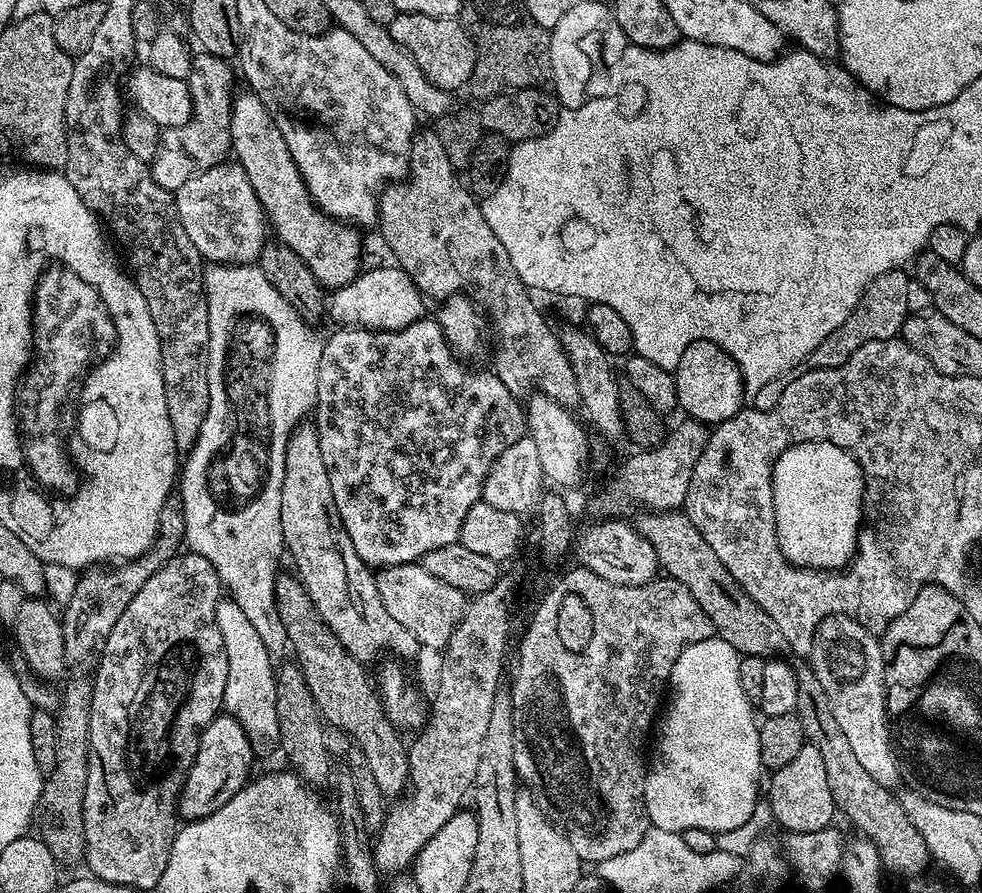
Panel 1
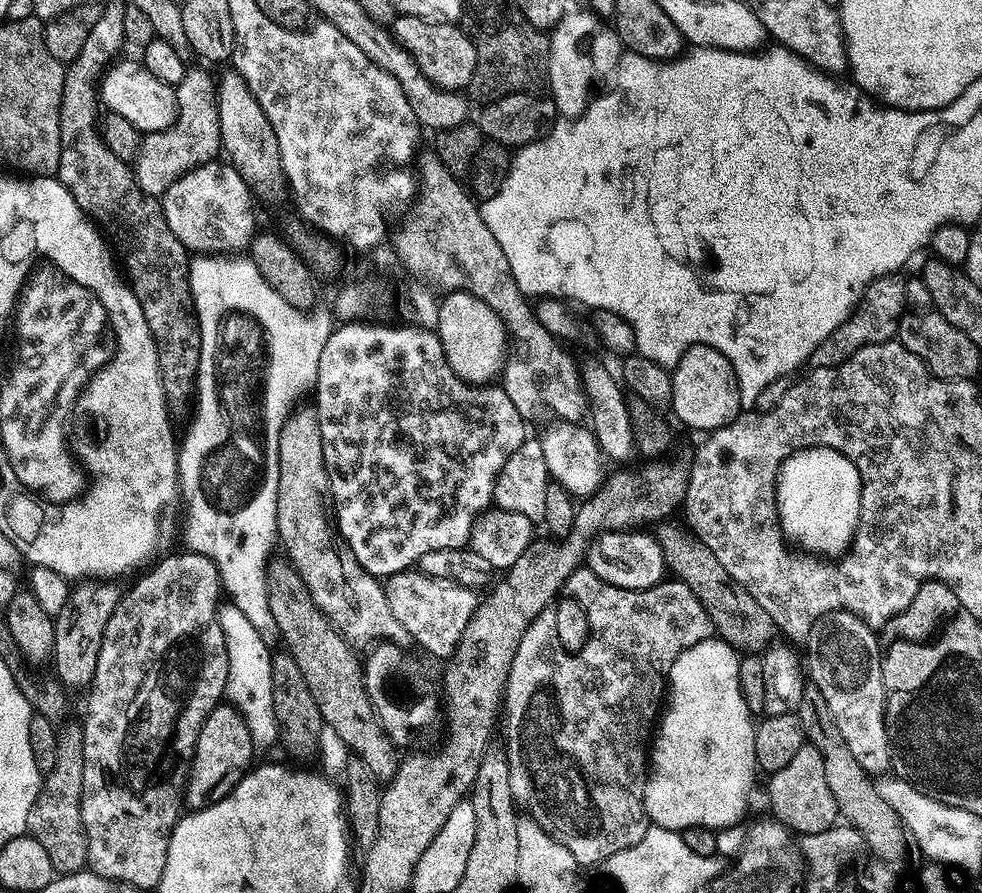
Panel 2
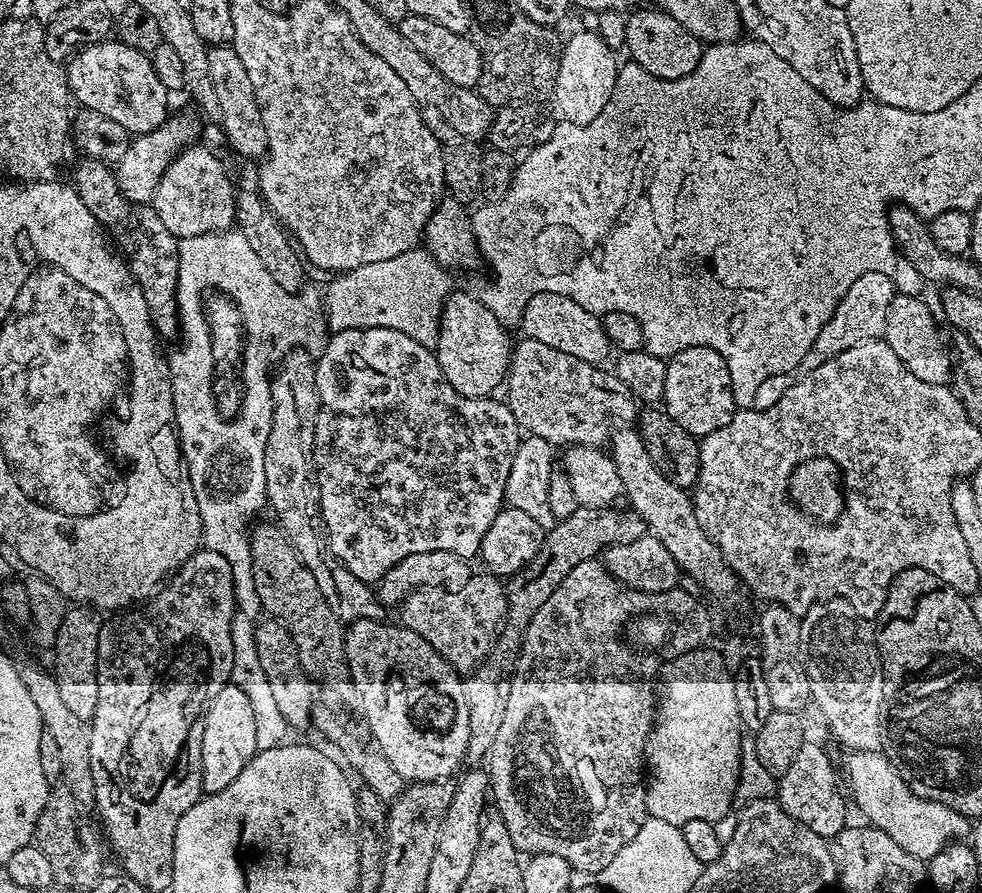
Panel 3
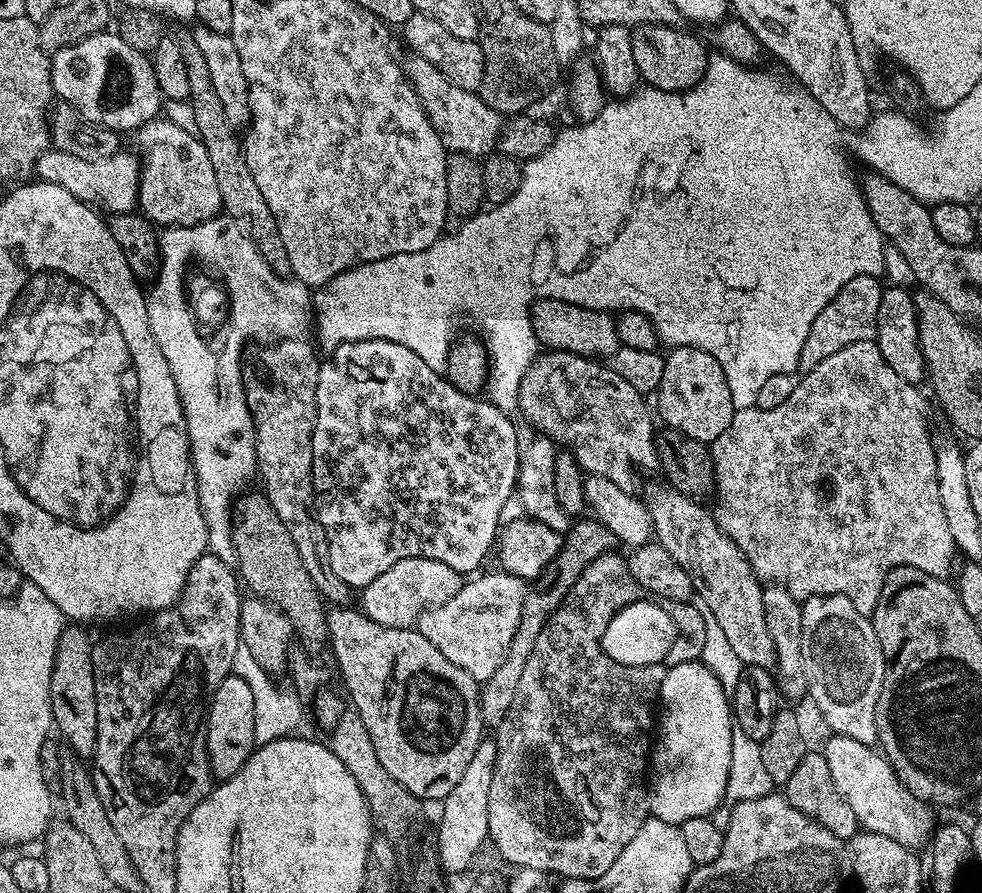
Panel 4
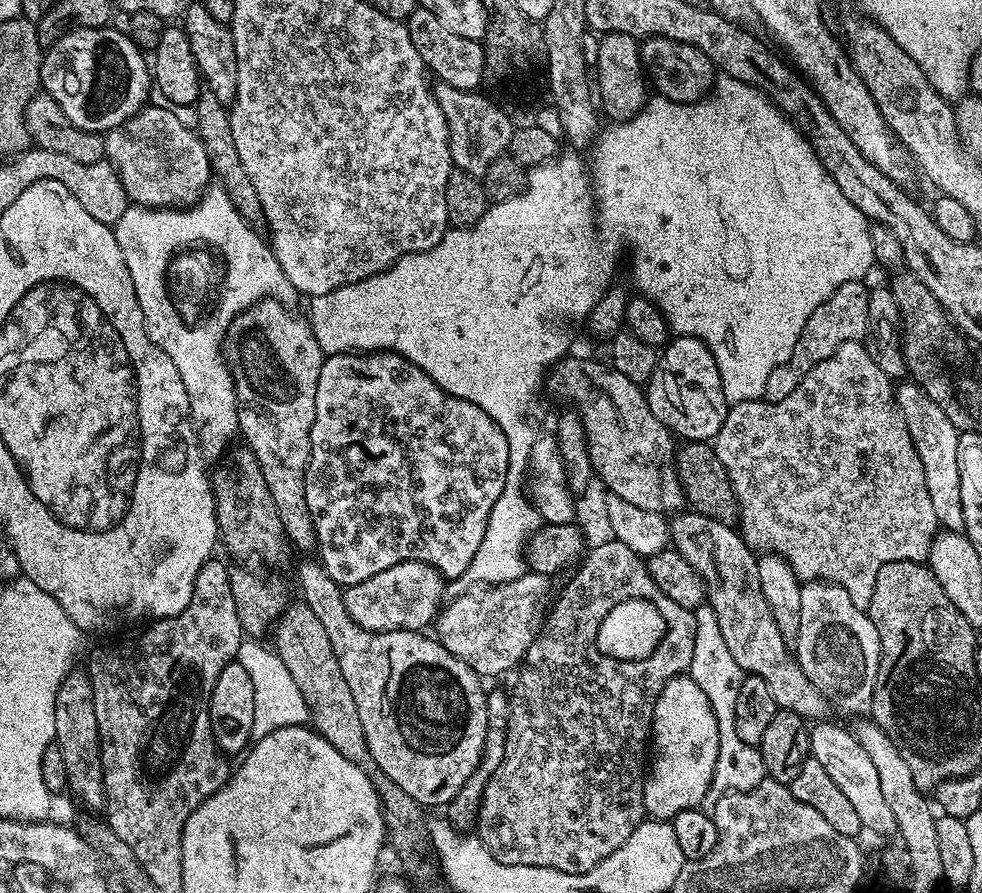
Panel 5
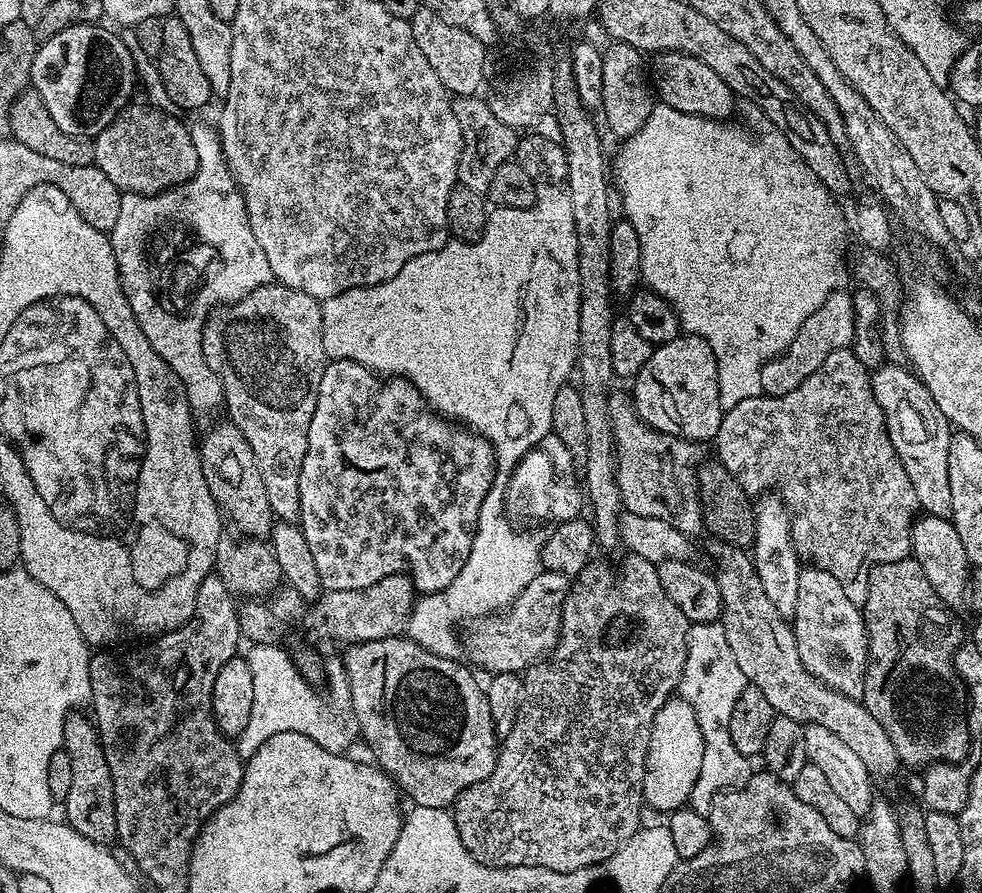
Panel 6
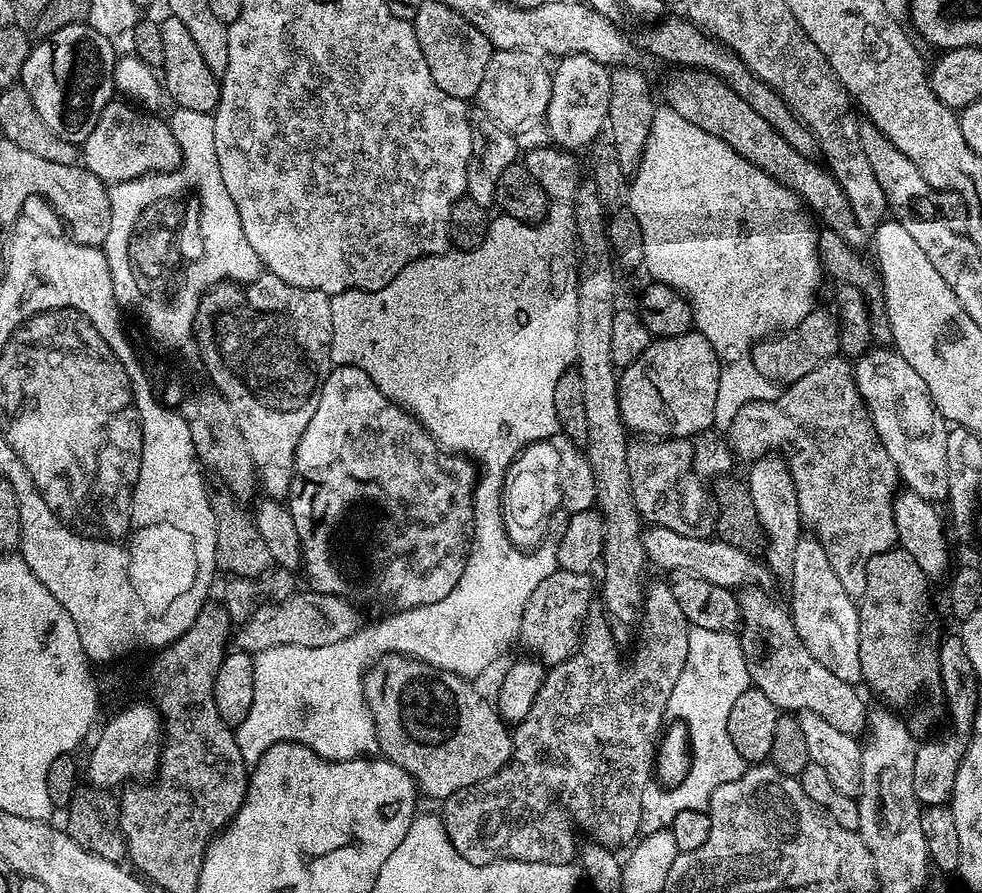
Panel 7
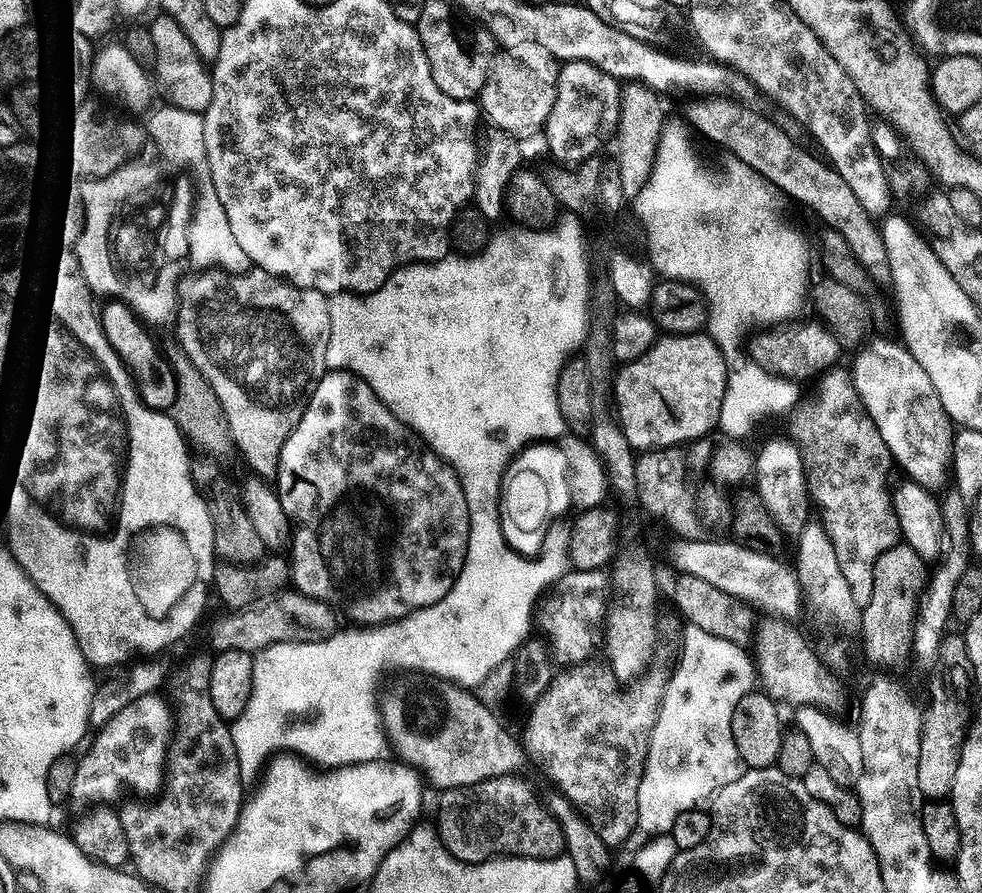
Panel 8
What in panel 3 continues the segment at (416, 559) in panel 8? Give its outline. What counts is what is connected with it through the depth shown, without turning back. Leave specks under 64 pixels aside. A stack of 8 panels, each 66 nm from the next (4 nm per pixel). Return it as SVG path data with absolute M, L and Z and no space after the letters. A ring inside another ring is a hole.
M355 328L333 332L329 335L328 345L319 353L315 365L316 385L320 403L323 405L316 423L316 481L320 487L320 513L324 519L328 548L336 555L337 560L346 570L350 570L350 574L354 574L354 578L365 582L379 582L398 562L402 562L402 558L410 558L410 554L446 550L467 561L479 557L482 538L486 538L490 522L494 522L500 509L505 507L506 480L510 478L510 466L522 439L520 426L507 403L503 399L496 400L497 398L464 397L454 390L443 376L442 367L436 361L435 351L427 344L414 342L410 334L402 334L398 330Z

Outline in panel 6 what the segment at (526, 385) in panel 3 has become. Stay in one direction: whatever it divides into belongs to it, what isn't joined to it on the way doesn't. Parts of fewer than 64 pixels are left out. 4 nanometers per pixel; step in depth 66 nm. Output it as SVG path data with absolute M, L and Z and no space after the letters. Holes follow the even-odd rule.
M613 391L609 397L611 428L616 444L619 492L627 511L644 518L660 518L678 530L695 534L702 528L702 513L697 484L693 441L671 436L651 428L641 416L634 414L629 393Z

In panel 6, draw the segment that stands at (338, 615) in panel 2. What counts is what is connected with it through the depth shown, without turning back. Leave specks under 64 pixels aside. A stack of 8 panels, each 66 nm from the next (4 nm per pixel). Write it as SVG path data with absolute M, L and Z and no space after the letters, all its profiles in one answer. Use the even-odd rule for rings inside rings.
M273 282L258 286L246 298L236 300L234 303L225 305L210 313L205 328L202 330L202 352L210 370L220 376L224 387L224 404L228 412L227 419L242 430L246 442L254 450L254 458L258 458L258 470L262 470L262 482L266 482L266 494L270 498L270 510L273 517L280 522L296 522L300 518L300 499L298 498L298 474L302 470L302 458L306 458L306 446L308 445L308 431L310 430L310 418L314 418L314 406L318 402L318 386L322 386L322 374L324 367L329 364L328 355L322 346L322 310L321 301L316 300L310 294L302 290L287 288L285 284Z

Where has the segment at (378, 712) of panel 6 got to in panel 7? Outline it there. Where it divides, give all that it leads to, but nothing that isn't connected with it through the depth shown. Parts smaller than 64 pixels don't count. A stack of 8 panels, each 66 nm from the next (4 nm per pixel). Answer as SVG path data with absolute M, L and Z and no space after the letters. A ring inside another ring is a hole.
M389 654L380 657L364 674L364 700L368 703L368 709L376 727L376 743L379 751L382 753L383 759L402 766L402 770L406 770L406 774L412 776L412 781L416 783L417 789L423 795L425 792L426 795L433 796L436 802L442 802L450 794L454 794L466 786L474 786L494 774L498 774L503 770L509 760L512 759L513 733L510 731L509 725L501 720L496 712L493 701L491 699L484 700L483 694L472 684L475 683L471 679L454 674L450 670L442 670L433 664L415 660L412 656L402 656L399 654Z

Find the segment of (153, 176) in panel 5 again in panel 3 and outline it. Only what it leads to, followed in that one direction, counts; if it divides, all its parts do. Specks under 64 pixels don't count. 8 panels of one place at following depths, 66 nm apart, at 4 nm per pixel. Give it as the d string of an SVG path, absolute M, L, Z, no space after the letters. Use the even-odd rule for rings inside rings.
M193 146L178 153L170 162L166 174L158 182L158 186L152 195L151 206L162 218L162 226L170 230L177 238L185 236L201 236L211 232L227 232L236 224L236 193L237 189L232 188L232 180L224 169L224 164L208 148Z

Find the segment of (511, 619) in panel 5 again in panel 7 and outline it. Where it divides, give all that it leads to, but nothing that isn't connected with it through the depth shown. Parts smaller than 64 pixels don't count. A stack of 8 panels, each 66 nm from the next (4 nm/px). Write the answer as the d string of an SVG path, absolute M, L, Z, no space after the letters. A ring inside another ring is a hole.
M558 570L550 574L550 578L542 578L534 594L530 594L518 640L529 648L525 648L529 653L538 654L545 665L560 664L576 651L581 641L582 625L589 615L588 607L592 604L592 578L587 572Z

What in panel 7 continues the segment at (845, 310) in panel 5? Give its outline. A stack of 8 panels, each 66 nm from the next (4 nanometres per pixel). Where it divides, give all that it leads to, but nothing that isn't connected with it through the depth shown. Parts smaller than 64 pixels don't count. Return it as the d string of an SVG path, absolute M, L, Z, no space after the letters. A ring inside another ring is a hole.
M813 310L798 327L783 334L761 340L752 347L752 361L758 373L777 386L787 386L798 378L810 374L824 360L840 352L840 326L835 315Z

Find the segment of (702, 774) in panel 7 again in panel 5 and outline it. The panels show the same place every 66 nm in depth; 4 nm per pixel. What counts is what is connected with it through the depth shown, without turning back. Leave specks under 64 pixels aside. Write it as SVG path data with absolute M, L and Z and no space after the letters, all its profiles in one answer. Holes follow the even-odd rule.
M703 604L694 611L696 614L694 654L691 655L688 674L707 694L707 700L714 709L715 720L718 722L719 756L715 763L711 786L703 802L703 807L711 810L722 797L732 792L748 793L756 789L767 777L767 772L759 747L746 743L737 730L737 698L745 673L738 666L738 662L731 657L730 650L723 641L722 630L719 629L717 615L714 614L713 608Z

